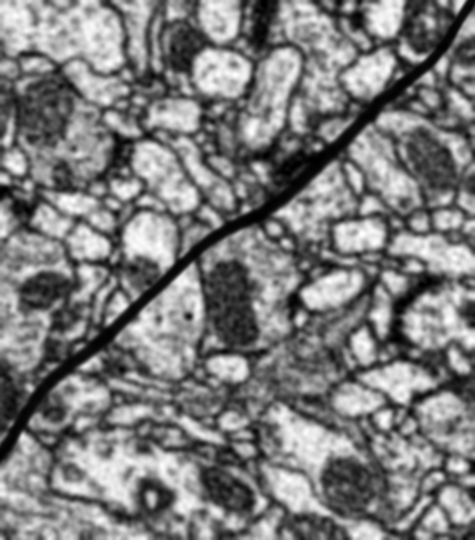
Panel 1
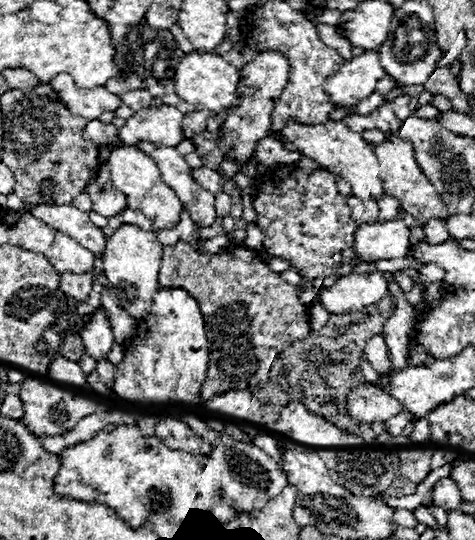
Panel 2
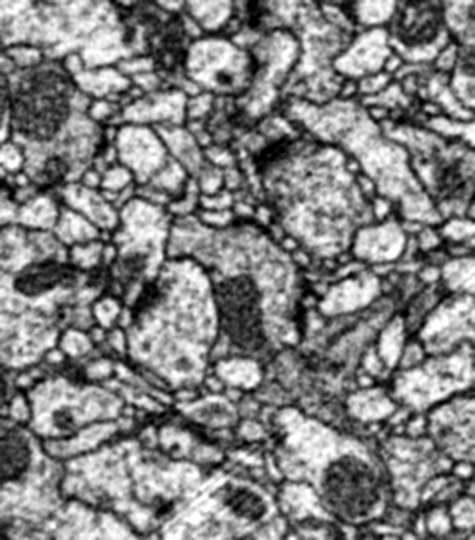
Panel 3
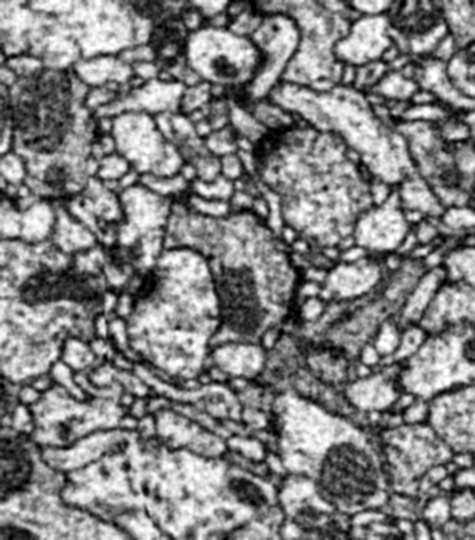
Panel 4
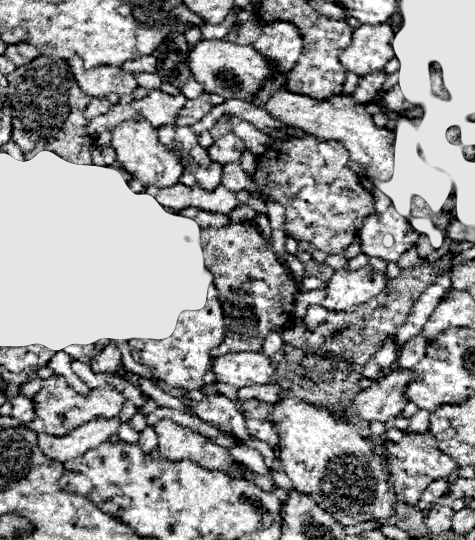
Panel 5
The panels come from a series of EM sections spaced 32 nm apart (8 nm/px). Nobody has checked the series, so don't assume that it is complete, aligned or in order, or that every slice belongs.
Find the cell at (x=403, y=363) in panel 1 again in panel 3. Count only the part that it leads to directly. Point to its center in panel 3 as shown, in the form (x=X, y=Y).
(x=439, y=378)

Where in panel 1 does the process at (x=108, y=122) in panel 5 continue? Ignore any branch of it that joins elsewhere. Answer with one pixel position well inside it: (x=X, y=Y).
(x=183, y=116)

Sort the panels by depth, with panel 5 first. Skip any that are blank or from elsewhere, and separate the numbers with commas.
5, 4, 3, 2, 1

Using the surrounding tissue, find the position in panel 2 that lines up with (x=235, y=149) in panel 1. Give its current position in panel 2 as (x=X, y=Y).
(x=217, y=160)

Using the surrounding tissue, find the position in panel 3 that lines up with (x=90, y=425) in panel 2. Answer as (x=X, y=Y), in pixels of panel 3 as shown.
(x=95, y=433)

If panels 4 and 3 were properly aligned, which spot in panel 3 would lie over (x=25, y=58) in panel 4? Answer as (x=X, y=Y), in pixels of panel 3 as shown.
(x=24, y=47)

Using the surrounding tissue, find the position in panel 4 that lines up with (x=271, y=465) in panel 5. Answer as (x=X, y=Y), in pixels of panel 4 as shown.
(x=270, y=454)

